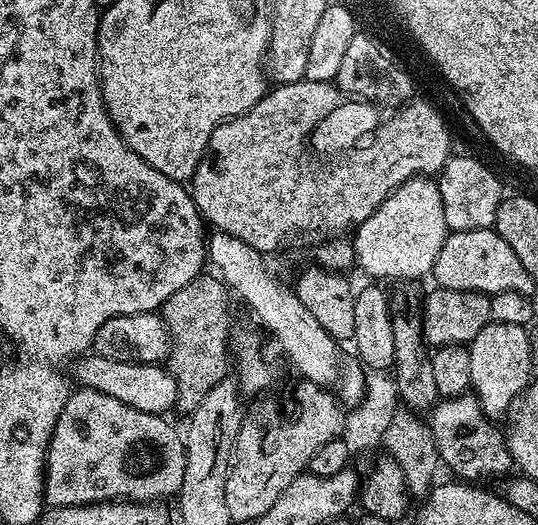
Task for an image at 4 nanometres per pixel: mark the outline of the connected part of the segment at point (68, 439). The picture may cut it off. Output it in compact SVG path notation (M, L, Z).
M78 387L71 392L68 403L64 403L64 411L60 411L60 419L56 419L56 427L52 431L52 439L46 448L46 505L50 507L72 507L73 505L99 505L102 501L144 501L158 503L162 497L173 498L182 486L184 467L186 466L186 442L183 434L178 433L166 422L165 416L156 413L136 411L136 407L128 407L128 403L120 403L120 399L112 399L112 395L104 395L104 391Z

